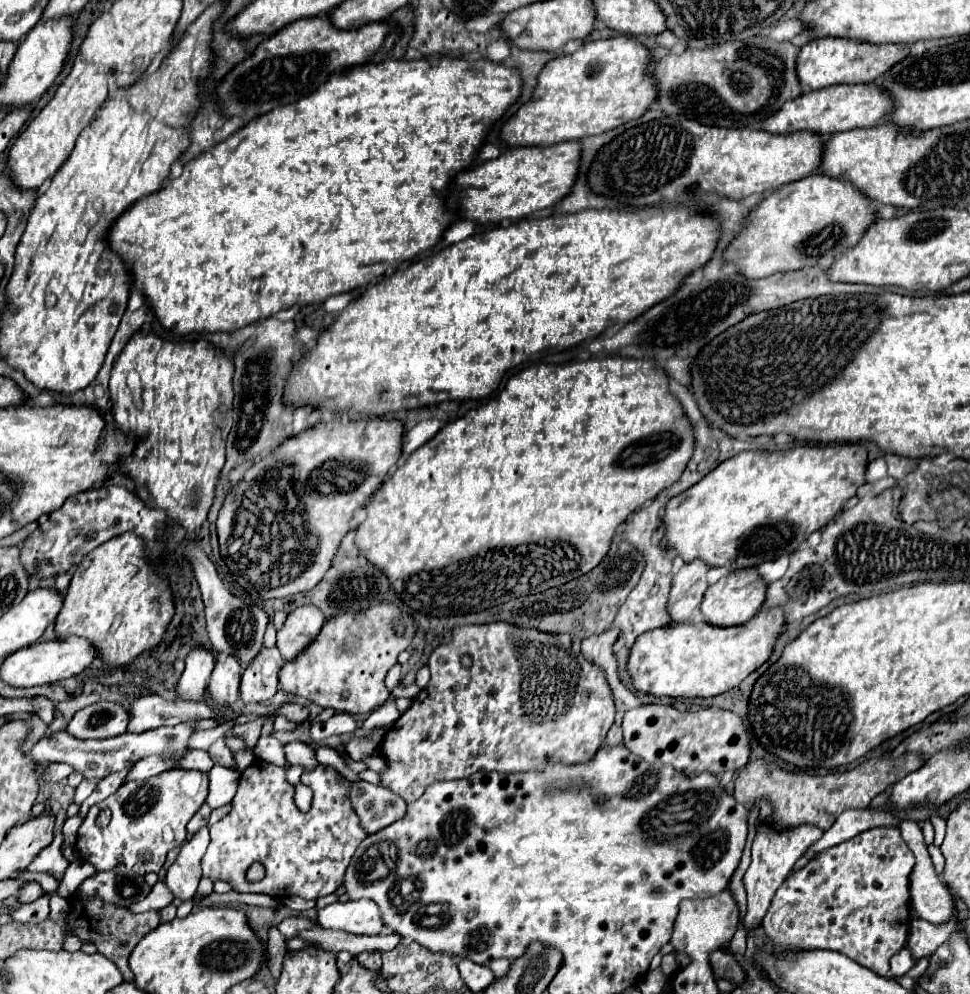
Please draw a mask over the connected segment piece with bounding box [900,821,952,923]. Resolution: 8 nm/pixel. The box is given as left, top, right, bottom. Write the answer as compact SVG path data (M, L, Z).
M902 821L900 823L900 831L902 831L902 839L906 841L906 845L912 849L914 857L916 857L916 865L914 871L910 875L910 895L912 895L912 907L916 911L916 915L928 923L946 923L952 917L952 903L950 903L950 893L946 891L946 887L942 885L942 881L936 877L934 865L932 865L932 857L924 845L924 837L922 837L922 829L914 823L914 821Z

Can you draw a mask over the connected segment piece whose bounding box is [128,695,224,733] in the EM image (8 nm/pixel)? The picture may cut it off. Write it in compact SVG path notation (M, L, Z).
M144 695L134 697L128 707L130 723L128 731L140 733L144 729L160 727L160 725L174 725L180 721L188 721L192 717L208 719L214 717L218 723L224 719L214 713L214 707L206 703L184 703L184 701L164 701L158 695Z

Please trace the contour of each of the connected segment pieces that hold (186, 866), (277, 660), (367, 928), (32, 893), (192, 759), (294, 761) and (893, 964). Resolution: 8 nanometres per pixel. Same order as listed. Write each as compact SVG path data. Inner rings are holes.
M202 827L178 853L176 861L166 873L166 885L178 899L192 899L196 895L198 881L202 877L200 859L210 843L208 827Z
M262 649L242 675L240 697L244 703L260 703L278 691L278 671L284 665L278 649Z
M360 899L332 903L320 909L320 927L346 931L352 935L378 935L382 929L382 919L376 903Z
M30 881L30 883L26 883L26 885L22 887L22 893L20 893L18 901L22 901L22 903L30 903L30 901L38 899L40 895L42 895L42 889L40 889L40 885L38 885L36 881Z
M192 751L182 761L182 769L198 769L198 771L210 771L214 767L210 755L206 751Z
M300 741L288 743L284 745L284 751L286 751L286 759L290 761L290 765L302 765L304 771L314 771L320 765L314 749L308 747L306 743L300 743Z
M904 947L902 951L898 951L890 959L890 973L892 973L892 977L906 975L914 967L914 963L916 963L916 959L912 959L912 951L908 951L908 947Z

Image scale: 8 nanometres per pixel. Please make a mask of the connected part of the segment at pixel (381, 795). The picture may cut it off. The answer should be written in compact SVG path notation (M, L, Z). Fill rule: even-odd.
M368 781L350 783L350 801L360 817L362 829L372 835L406 815L406 801L386 787Z

